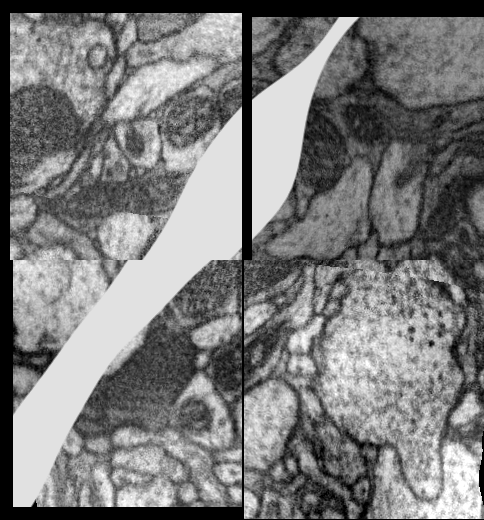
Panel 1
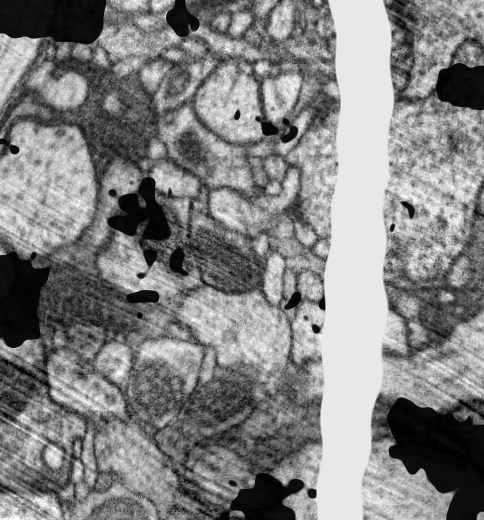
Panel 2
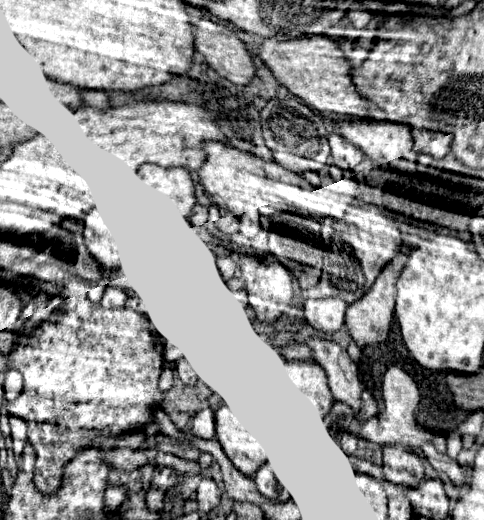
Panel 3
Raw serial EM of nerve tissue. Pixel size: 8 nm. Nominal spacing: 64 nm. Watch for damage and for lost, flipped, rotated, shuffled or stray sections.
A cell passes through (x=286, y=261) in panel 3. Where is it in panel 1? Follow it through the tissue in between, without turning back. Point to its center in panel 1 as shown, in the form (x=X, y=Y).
(x=253, y=279)

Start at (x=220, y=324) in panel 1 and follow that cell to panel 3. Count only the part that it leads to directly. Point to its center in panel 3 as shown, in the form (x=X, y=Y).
(x=327, y=315)

